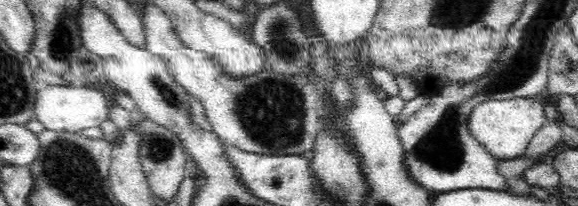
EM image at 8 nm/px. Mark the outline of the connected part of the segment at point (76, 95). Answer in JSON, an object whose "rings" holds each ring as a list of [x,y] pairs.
{"rings":[[[48,86],[38,90],[34,103],[34,118],[54,132],[80,133],[87,128],[100,127],[108,118],[108,103],[98,86]]]}

